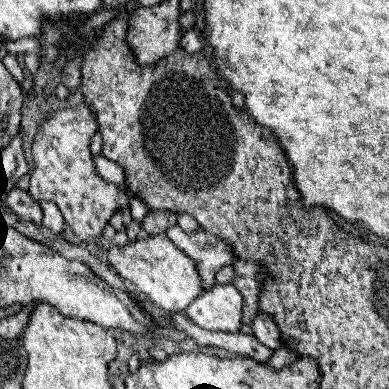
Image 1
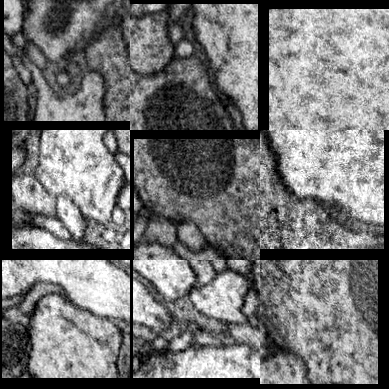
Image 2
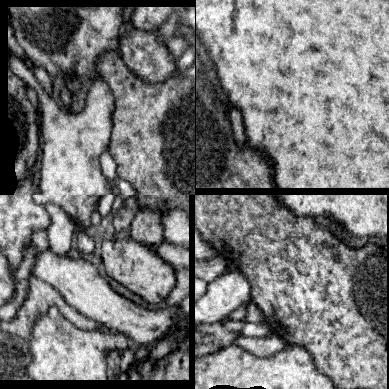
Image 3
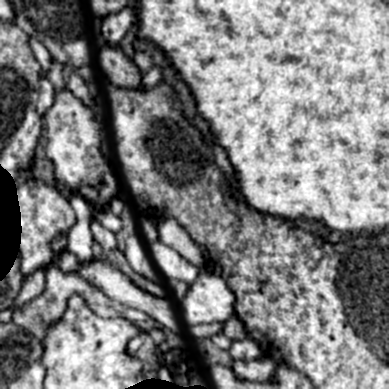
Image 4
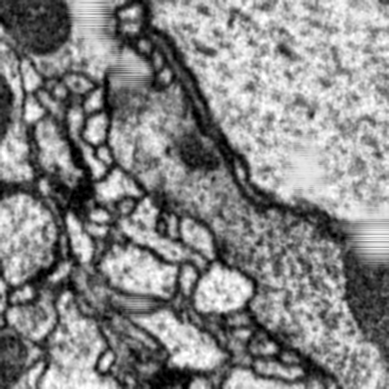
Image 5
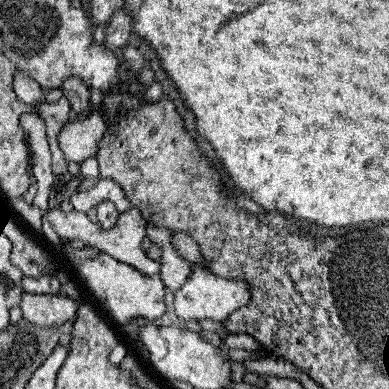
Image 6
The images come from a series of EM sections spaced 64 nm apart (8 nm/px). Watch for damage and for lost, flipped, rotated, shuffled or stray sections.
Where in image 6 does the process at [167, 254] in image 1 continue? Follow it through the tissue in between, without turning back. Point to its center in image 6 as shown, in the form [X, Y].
[115, 294]

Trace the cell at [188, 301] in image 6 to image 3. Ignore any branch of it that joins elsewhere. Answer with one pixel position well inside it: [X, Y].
[228, 291]

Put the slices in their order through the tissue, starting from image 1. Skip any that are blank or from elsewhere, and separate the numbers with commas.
1, 2, 3, 4, 5, 6

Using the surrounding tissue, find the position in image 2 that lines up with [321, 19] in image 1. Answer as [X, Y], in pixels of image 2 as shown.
[330, 27]

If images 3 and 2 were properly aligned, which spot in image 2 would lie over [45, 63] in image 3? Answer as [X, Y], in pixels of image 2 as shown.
[43, 50]

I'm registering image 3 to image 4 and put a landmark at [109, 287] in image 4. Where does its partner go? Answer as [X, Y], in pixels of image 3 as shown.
[84, 295]

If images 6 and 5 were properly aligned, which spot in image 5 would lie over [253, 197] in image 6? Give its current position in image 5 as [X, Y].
[259, 191]

